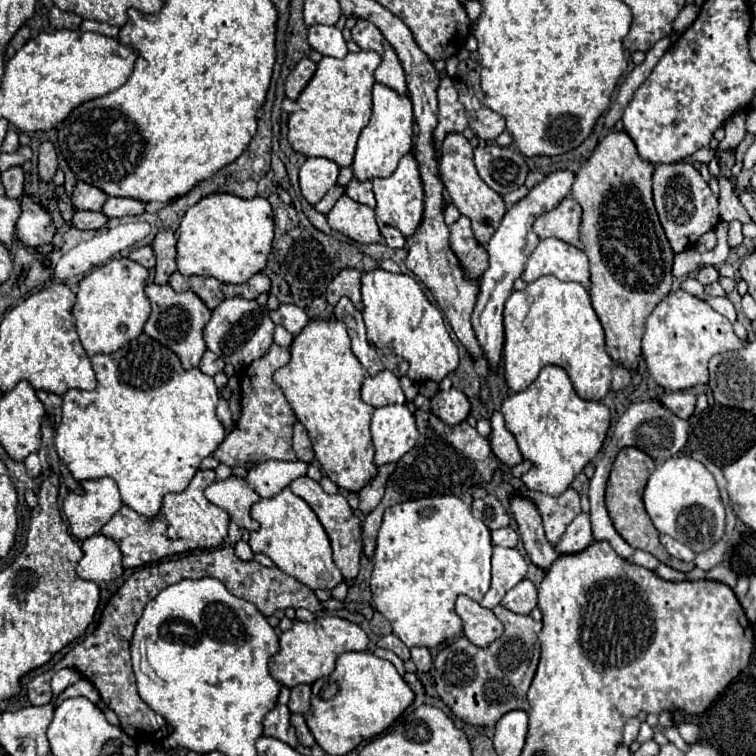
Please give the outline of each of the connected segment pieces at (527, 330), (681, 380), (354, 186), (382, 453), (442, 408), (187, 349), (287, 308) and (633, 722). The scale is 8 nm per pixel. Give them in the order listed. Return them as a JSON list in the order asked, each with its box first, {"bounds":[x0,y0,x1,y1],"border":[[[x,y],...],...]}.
[{"bounds":[503,276,613,400],"border":[[[541,276],[525,290],[515,290],[505,302],[503,326],[503,374],[509,390],[525,390],[543,366],[555,364],[569,374],[575,392],[583,400],[601,400],[609,392],[613,360],[605,350],[603,326],[591,306],[589,292],[581,284]]]},{"bounds":[643,290,745,390],"border":[[[675,290],[665,296],[661,304],[649,314],[643,334],[643,358],[653,380],[665,390],[687,390],[697,384],[707,384],[707,362],[711,356],[727,350],[745,348],[745,340],[737,338],[731,322],[715,312],[707,302]]]},{"bounds":[345,178,375,208],"border":[[[353,178],[349,182],[345,194],[349,198],[353,198],[355,202],[359,202],[359,204],[365,204],[369,208],[375,208],[375,198],[373,198],[373,190],[371,190],[371,182],[369,180],[367,182],[359,182],[359,180]]]},{"bounds":[371,404,419,466],"border":[[[405,404],[375,408],[371,434],[377,466],[397,462],[415,446],[419,438],[415,418]]]},{"bounds":[431,388,471,426],"border":[[[451,388],[447,392],[439,390],[431,398],[431,412],[449,426],[463,422],[469,416],[469,410],[471,410],[471,404],[467,396],[457,388]]]},{"bounds":[143,284,211,370],"border":[[[149,284],[145,288],[145,294],[147,294],[153,310],[151,310],[149,320],[145,322],[143,332],[147,336],[151,336],[153,340],[165,344],[169,350],[173,350],[179,356],[185,370],[197,368],[203,352],[207,350],[205,340],[203,340],[203,328],[209,322],[211,310],[201,302],[201,298],[195,292],[191,292],[191,290],[175,292],[169,284],[165,284],[165,286]]]},{"bounds":[269,304,309,334],"border":[[[279,304],[277,310],[269,310],[269,316],[275,324],[281,324],[291,334],[299,334],[303,326],[309,322],[303,308],[293,306],[293,304]]]},{"bounds":[623,718,641,748],"border":[[[631,718],[631,720],[625,724],[625,730],[623,730],[623,744],[625,744],[627,748],[635,742],[635,738],[637,738],[637,734],[639,734],[639,726],[641,726],[641,722],[639,722],[637,718]]]}]

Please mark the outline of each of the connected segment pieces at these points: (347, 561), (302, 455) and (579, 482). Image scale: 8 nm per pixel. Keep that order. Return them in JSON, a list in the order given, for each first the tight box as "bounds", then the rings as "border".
[{"bounds":[293,476,361,582],"border":[[[299,476],[293,480],[293,492],[297,496],[301,496],[311,508],[313,512],[317,514],[319,522],[323,524],[329,540],[331,540],[331,546],[333,546],[333,562],[335,566],[341,570],[343,578],[349,582],[357,576],[359,572],[359,560],[361,560],[361,520],[353,514],[353,510],[349,508],[347,504],[347,498],[341,496],[341,494],[335,494],[335,496],[329,496],[323,492],[323,488],[319,486],[319,482],[307,478],[307,476]]]},{"bounds":[293,422,315,462],"border":[[[295,422],[295,432],[293,432],[293,450],[297,454],[299,460],[303,462],[313,462],[315,452],[313,452],[313,444],[311,438],[305,430],[305,426],[301,422]]]},{"bounds":[573,472,589,510],"border":[[[581,472],[575,480],[573,480],[573,488],[581,494],[581,506],[583,510],[589,510],[589,498],[587,498],[587,490],[589,490],[589,478]]]}]

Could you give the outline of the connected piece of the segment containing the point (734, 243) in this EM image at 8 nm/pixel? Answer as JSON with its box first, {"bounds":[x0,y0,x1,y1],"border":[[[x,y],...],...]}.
{"bounds":[729,220,743,248],"border":[[[737,220],[729,222],[729,244],[731,244],[731,248],[737,248],[741,244],[741,240],[743,240],[741,222],[737,222]]]}

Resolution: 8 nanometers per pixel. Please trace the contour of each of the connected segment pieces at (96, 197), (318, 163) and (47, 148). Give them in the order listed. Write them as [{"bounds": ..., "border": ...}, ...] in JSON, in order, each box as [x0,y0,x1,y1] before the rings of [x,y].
[{"bounds":[71,182,107,210],"border":[[[77,182],[71,200],[73,200],[75,210],[101,210],[101,206],[107,200],[107,194],[95,186],[89,186],[85,182]]]},{"bounds":[301,158,339,204],"border":[[[307,158],[301,166],[301,194],[309,204],[317,204],[335,186],[339,166],[327,158]]]},{"bounds":[37,142,57,182],"border":[[[43,142],[39,146],[39,156],[37,156],[37,174],[43,182],[51,182],[57,172],[57,154],[51,142]]]}]

